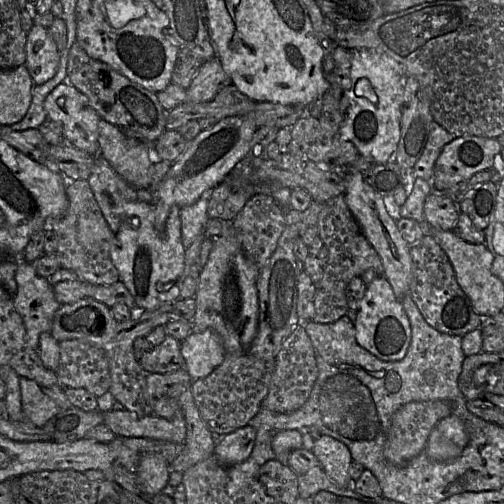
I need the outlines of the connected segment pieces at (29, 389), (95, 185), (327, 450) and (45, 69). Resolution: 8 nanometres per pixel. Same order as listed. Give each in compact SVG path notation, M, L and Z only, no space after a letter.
M21 377L19 381L21 408L25 421L43 427L48 420L61 411L35 381Z
M100 156L96 158L87 182L114 233L132 218L127 215L127 204L154 201L154 190L134 188Z
M322 434L318 439L314 439L312 452L335 485L340 488L352 486L352 477L350 476L352 456L343 442Z
M34 24L26 34L25 66L35 85L51 79L59 66L60 53L47 28Z

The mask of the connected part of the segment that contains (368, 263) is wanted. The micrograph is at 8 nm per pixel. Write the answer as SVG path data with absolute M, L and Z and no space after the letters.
M343 194L323 203L317 227L318 235L328 249L329 258L324 266L322 278L318 283L315 283L315 313L312 321L328 324L346 316L349 310L346 297L349 282L354 277L361 276L368 269L374 269L378 274L383 275L384 268L380 256L364 235L360 225L350 211Z

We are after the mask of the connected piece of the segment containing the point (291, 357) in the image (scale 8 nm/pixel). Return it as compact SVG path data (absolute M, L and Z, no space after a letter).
M298 323L276 356L269 391L261 408L276 413L289 413L300 408L308 399L317 376L318 367L313 345L305 328Z

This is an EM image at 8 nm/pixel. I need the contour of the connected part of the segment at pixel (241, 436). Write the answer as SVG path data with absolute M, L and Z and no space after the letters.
M246 425L219 437L214 451L215 458L224 464L238 464L251 457L256 440L256 430Z

